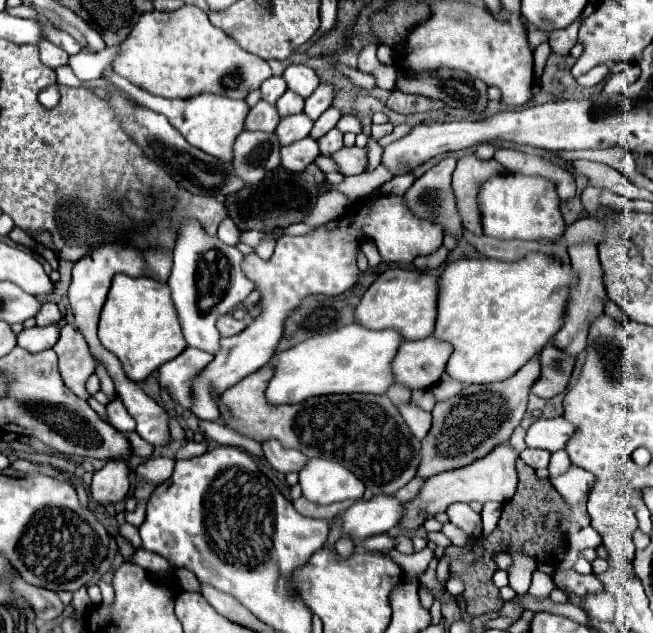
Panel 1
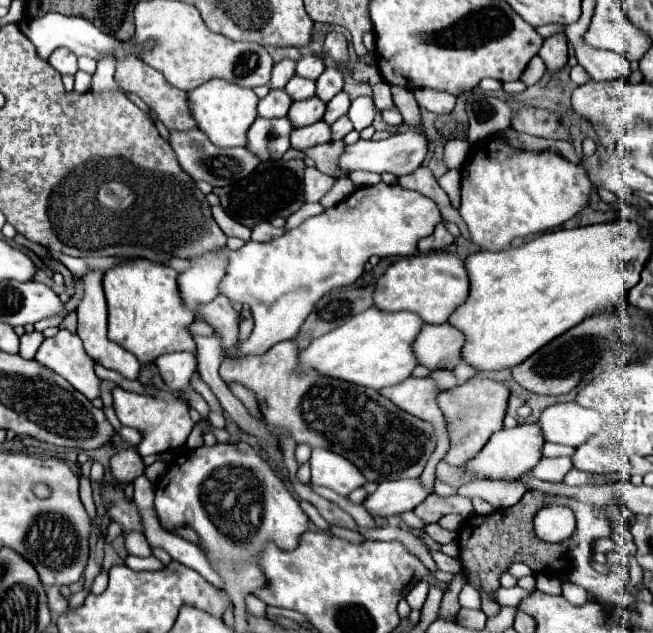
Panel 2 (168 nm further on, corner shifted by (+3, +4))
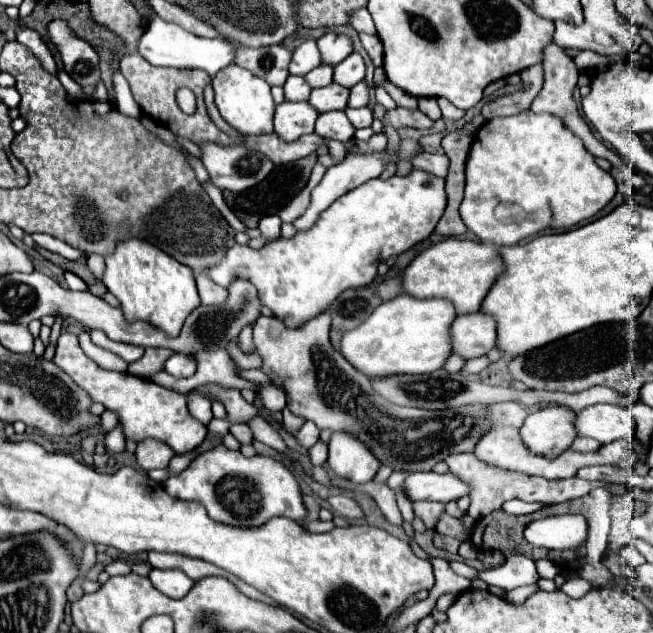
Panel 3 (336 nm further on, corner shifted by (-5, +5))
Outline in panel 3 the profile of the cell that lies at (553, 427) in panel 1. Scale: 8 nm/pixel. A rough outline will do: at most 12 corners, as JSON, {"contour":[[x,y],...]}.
{"contour":[[621,404],[577,412],[579,436],[609,444],[635,434],[635,418]]}

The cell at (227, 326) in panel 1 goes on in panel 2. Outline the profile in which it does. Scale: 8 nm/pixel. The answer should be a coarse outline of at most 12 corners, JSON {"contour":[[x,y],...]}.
{"contour":[[219,295],[201,315],[221,335],[225,349],[239,339],[239,313]]}

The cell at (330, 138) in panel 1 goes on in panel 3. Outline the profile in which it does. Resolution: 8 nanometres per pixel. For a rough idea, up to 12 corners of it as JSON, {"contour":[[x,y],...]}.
{"contour":[[369,106],[347,108],[347,116],[355,128],[367,128],[373,122]]}

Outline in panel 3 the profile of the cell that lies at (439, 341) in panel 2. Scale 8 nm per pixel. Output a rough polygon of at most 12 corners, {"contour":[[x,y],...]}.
{"contour":[[491,314],[457,316],[453,352],[471,360],[495,348]]}

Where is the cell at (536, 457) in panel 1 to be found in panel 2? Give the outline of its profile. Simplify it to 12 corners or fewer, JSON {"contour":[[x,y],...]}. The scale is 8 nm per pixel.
{"contour":[[543,445],[543,457],[559,457],[571,455],[573,447],[555,445]]}

